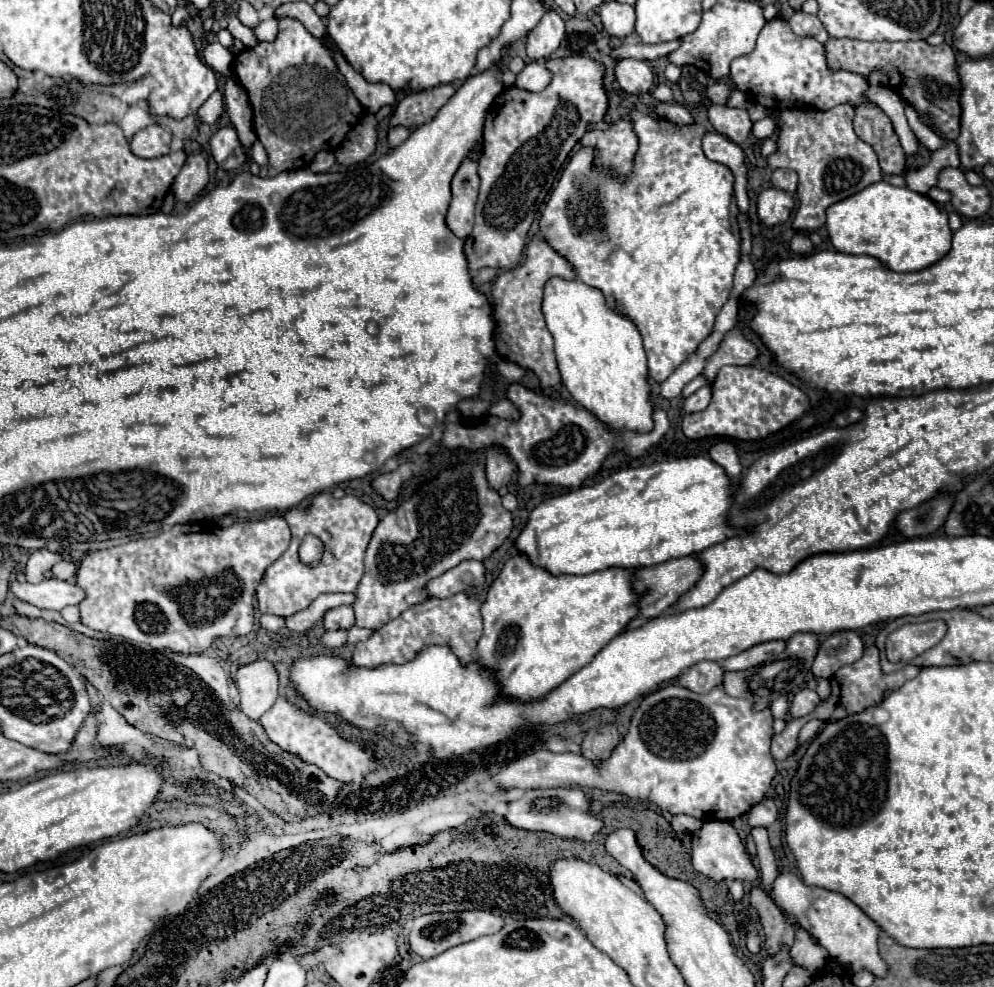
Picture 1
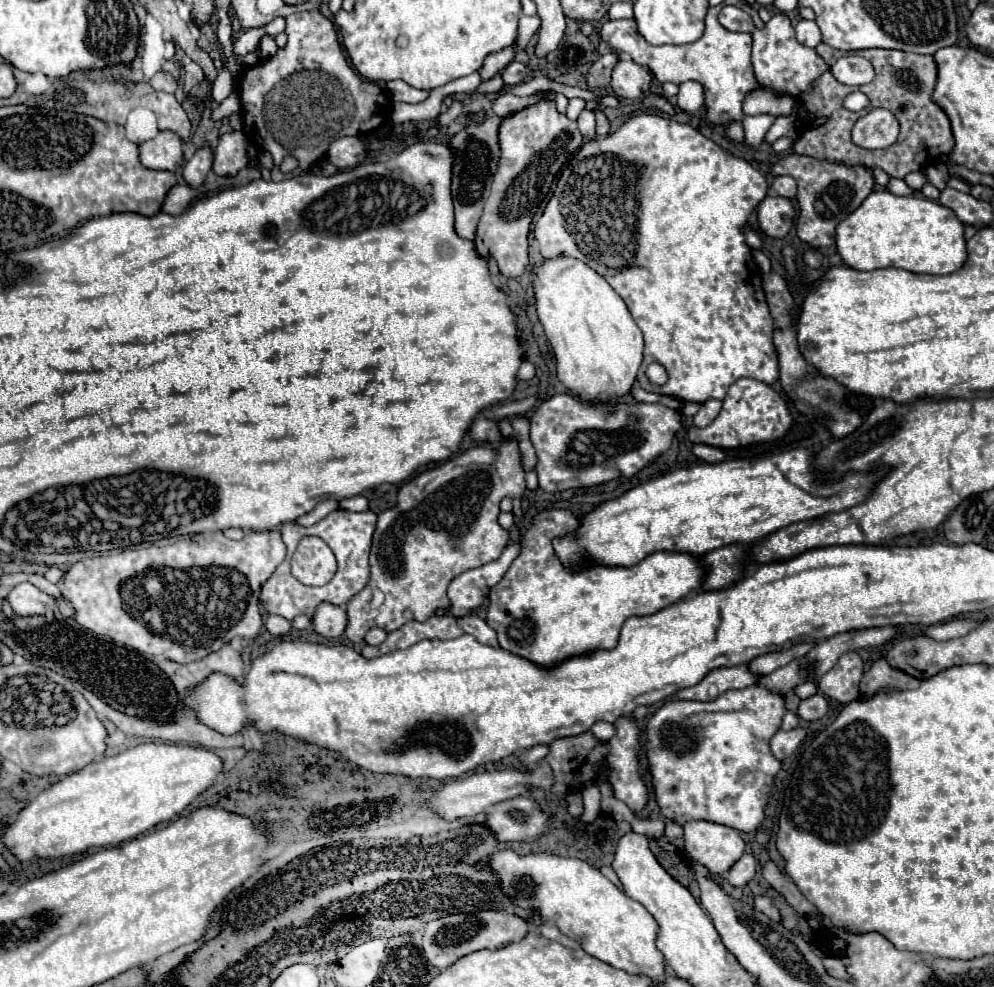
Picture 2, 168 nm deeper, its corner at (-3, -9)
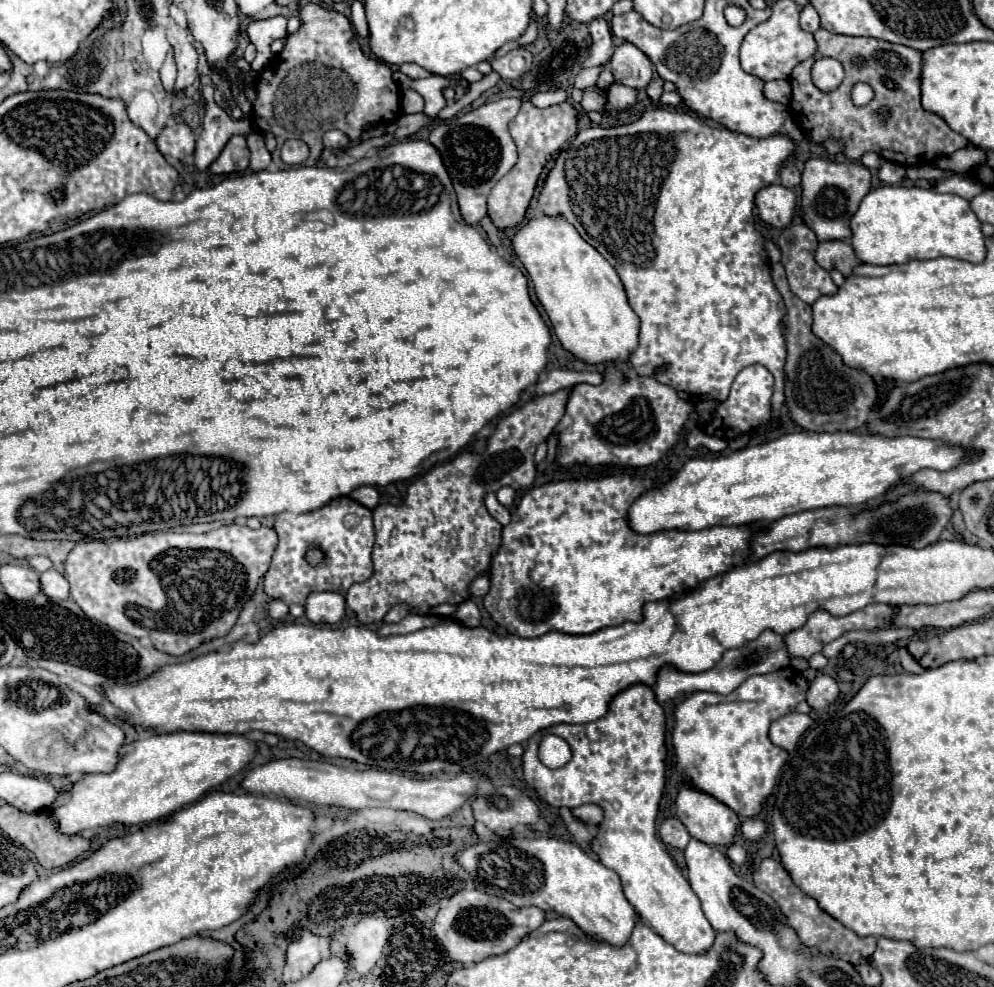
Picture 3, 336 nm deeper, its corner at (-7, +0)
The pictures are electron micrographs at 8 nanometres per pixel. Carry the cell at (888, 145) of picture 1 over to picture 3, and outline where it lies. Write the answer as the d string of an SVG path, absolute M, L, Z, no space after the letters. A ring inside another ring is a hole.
M818 29L814 33L814 39L818 43L818 51L812 59L802 61L794 67L790 75L792 83L792 101L790 101L790 113L792 119L800 129L806 129L808 137L822 145L828 139L840 141L844 145L844 157L852 161L860 161L860 157L866 151L874 151L898 165L924 165L930 161L936 161L940 157L948 157L954 151L968 145L968 139L964 139L960 133L952 131L948 123L922 107L920 103L920 81L922 81L922 51L916 51L906 45L888 43L882 39L872 37L846 37L846 35L834 35L826 29ZM856 55L864 57L864 65L856 67L852 59ZM816 59L836 59L844 67L844 81L838 85L838 89L826 93L820 91L810 77L810 69ZM854 83L868 83L874 89L874 99L866 107L856 107L850 99L850 89ZM878 107L890 107L892 115L888 121L880 121L876 115Z

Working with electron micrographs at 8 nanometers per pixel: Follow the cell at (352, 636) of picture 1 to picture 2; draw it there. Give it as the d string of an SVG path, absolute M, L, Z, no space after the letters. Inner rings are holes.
M372 628L372 630L366 634L364 642L366 642L366 644L372 644L372 646L378 646L378 644L384 642L386 636L388 636L386 630L382 630L382 628Z

